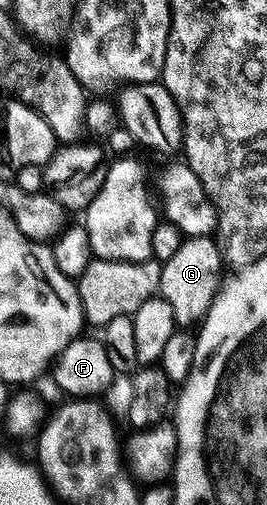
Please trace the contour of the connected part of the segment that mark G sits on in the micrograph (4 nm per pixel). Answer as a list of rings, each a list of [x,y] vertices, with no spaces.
[[[211,235],[206,237],[184,236],[181,247],[177,247],[177,251],[169,260],[162,262],[162,267],[158,296],[164,297],[169,305],[173,307],[176,326],[183,327],[183,325],[191,324],[194,326],[196,323],[202,322],[203,318],[207,316],[213,299],[218,295],[219,286],[225,276],[225,262],[219,254],[218,240]]]

